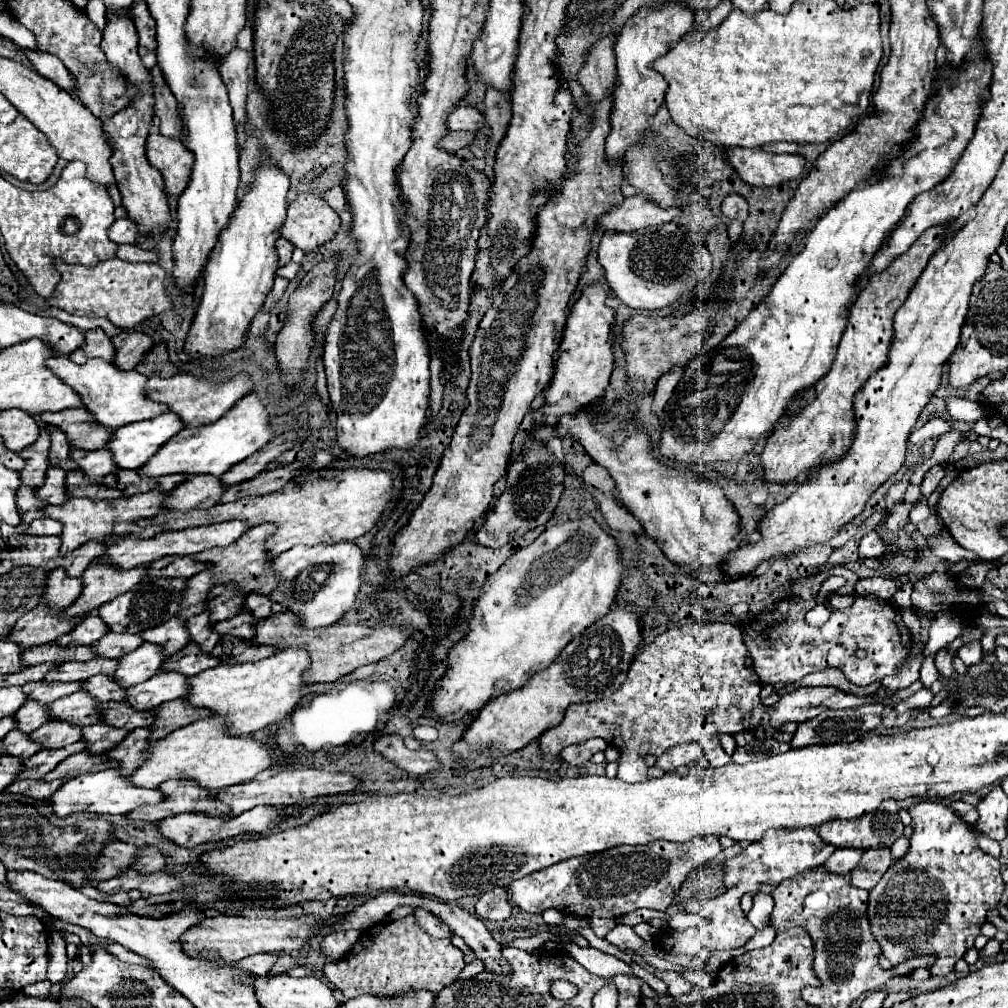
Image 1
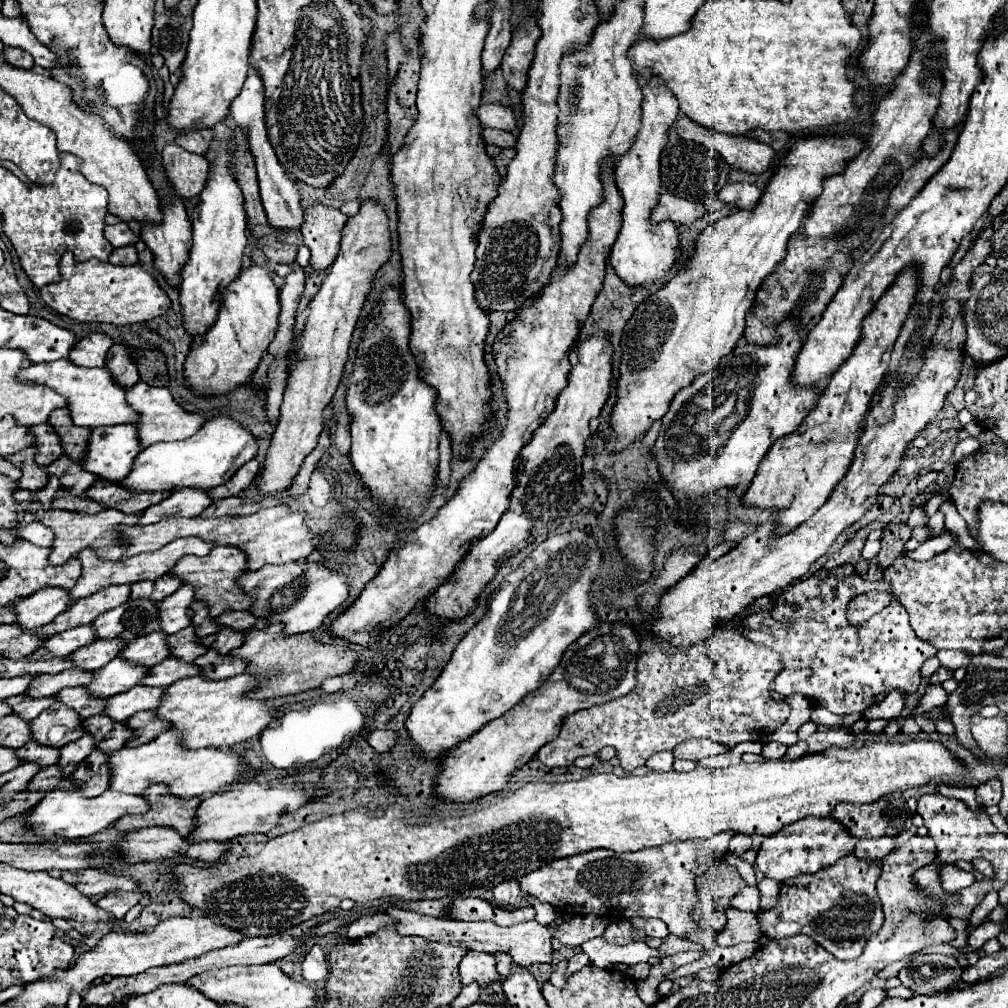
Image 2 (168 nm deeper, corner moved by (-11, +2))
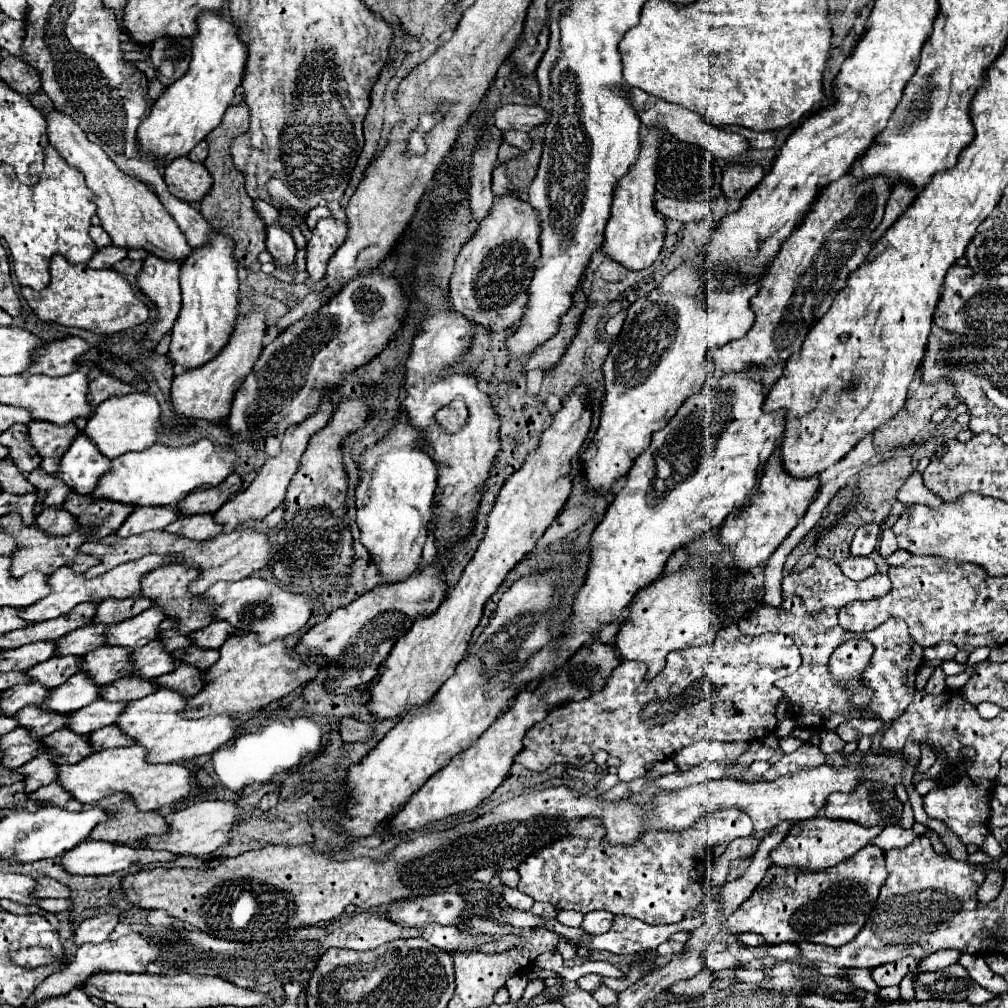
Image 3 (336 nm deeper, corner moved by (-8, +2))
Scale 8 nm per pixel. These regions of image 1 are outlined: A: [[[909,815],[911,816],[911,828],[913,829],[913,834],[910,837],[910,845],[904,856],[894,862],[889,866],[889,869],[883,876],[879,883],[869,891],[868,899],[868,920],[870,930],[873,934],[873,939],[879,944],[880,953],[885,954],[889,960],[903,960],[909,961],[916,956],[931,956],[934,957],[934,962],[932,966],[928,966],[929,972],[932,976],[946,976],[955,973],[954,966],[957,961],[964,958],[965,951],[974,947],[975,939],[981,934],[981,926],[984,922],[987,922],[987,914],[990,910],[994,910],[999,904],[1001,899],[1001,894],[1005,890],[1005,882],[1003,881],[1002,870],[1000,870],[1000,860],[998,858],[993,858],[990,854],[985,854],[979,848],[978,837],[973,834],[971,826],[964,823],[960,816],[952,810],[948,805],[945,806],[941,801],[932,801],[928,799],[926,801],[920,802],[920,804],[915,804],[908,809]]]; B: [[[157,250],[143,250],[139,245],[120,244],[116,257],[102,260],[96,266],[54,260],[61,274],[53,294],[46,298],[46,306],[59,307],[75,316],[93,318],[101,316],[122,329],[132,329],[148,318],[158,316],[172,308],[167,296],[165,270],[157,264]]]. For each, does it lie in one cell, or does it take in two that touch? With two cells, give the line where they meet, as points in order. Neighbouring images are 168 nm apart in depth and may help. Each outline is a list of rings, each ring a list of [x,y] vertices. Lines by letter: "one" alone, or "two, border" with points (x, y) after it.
A: one
B: two, border (115, 257), (127, 261), (156, 263)

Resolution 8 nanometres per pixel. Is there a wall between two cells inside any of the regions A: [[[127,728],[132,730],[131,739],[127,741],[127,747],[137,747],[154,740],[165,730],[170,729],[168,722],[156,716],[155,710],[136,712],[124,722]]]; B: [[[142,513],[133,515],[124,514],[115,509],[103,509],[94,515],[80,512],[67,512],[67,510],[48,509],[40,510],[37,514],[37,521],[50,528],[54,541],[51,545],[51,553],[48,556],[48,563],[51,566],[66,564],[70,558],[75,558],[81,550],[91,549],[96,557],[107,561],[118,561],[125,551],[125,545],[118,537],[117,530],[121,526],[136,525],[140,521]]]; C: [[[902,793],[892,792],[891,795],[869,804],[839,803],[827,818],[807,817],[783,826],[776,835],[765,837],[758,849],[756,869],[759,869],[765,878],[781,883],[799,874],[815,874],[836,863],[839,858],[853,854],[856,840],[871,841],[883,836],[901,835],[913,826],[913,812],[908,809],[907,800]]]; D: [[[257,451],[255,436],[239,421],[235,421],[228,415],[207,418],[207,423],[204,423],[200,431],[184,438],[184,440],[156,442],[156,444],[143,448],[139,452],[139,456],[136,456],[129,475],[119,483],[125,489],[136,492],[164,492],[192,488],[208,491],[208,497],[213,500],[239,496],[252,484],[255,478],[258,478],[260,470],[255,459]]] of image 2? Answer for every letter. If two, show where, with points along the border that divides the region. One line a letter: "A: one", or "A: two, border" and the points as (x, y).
A: one
B: one
C: two, border (830, 816), (836, 819), (855, 840)
D: two, border (254, 459), (249, 459), (229, 479), (208, 491)

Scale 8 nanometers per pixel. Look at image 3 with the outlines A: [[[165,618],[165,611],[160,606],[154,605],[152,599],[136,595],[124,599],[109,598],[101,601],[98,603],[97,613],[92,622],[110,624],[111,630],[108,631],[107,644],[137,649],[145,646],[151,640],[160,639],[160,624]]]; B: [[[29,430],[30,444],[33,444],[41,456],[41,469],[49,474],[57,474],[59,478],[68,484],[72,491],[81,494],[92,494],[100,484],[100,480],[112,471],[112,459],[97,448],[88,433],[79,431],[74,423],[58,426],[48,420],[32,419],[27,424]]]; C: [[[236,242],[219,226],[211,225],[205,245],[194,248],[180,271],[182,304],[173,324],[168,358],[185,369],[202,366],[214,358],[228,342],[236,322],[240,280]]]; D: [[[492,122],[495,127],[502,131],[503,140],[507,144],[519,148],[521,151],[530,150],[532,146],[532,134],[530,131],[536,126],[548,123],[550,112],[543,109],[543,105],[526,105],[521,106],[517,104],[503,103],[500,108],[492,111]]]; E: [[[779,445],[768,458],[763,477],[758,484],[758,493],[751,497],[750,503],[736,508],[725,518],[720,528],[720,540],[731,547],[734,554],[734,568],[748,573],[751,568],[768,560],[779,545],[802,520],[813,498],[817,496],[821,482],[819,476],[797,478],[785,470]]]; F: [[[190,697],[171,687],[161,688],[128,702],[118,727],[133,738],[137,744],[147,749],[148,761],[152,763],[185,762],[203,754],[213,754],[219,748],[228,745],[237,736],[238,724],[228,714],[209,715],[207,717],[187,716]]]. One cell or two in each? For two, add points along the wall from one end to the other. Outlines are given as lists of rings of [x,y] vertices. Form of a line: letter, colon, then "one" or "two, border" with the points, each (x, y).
A: two, border (154, 605), (150, 605), (135, 615), (111, 626)
B: two, border (80, 431), (68, 447), (68, 450), (60, 458), (57, 473)
C: one
D: two, border (502, 132), (514, 129), (529, 133)
E: one
F: one

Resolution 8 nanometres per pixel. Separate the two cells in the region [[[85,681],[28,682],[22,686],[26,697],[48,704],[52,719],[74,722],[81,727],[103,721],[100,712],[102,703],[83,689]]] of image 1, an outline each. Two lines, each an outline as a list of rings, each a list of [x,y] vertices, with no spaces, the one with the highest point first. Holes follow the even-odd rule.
[[[43,679],[41,681],[28,682],[22,688],[28,699],[51,704],[58,698],[82,690],[84,684],[85,681],[57,682]]]
[[[84,689],[68,694],[48,704],[52,719],[74,722],[81,727],[103,721],[102,703]]]

